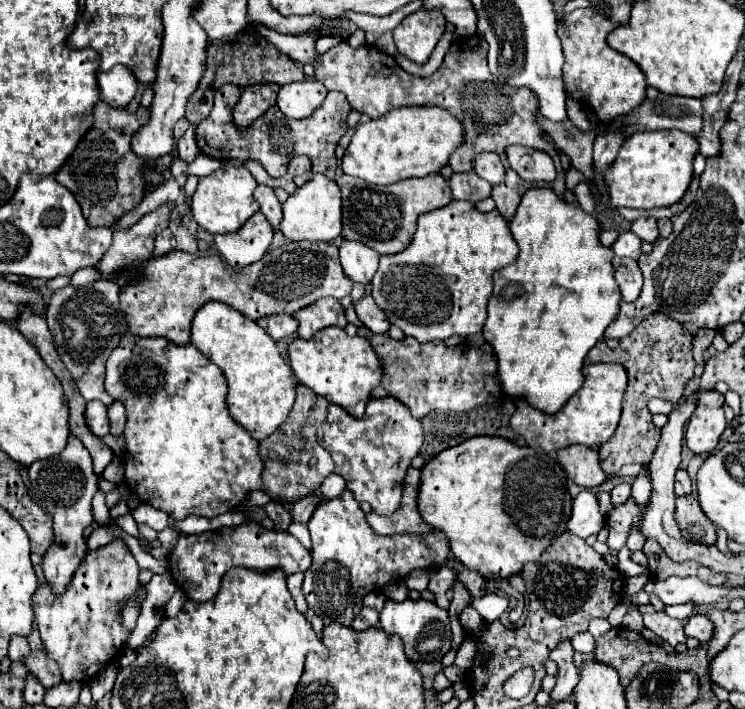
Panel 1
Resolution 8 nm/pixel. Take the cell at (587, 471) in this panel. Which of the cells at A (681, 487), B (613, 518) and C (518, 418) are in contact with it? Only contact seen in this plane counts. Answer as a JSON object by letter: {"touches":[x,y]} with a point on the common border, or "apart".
{"A":"apart","B":"apart","C":{"touches":[576,444]}}

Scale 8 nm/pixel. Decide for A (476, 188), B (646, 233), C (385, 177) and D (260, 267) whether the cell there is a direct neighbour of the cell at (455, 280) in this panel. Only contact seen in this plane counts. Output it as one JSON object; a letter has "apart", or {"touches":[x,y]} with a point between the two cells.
{"A":{"touches":[464,200]},"B":"apart","C":"apart","D":"apart"}

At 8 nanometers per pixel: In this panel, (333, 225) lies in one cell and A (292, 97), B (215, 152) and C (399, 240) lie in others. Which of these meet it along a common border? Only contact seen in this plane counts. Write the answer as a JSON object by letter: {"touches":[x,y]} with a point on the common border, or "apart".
{"A":"apart","B":{"touches":[313,175]},"C":{"touches":[341,204]}}

